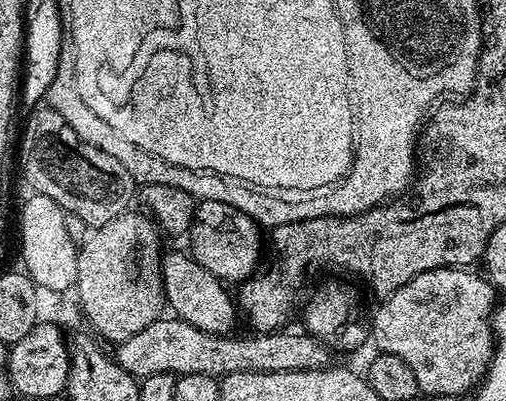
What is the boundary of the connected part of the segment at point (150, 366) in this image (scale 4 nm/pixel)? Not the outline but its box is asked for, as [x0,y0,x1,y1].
[113,316,332,380]

